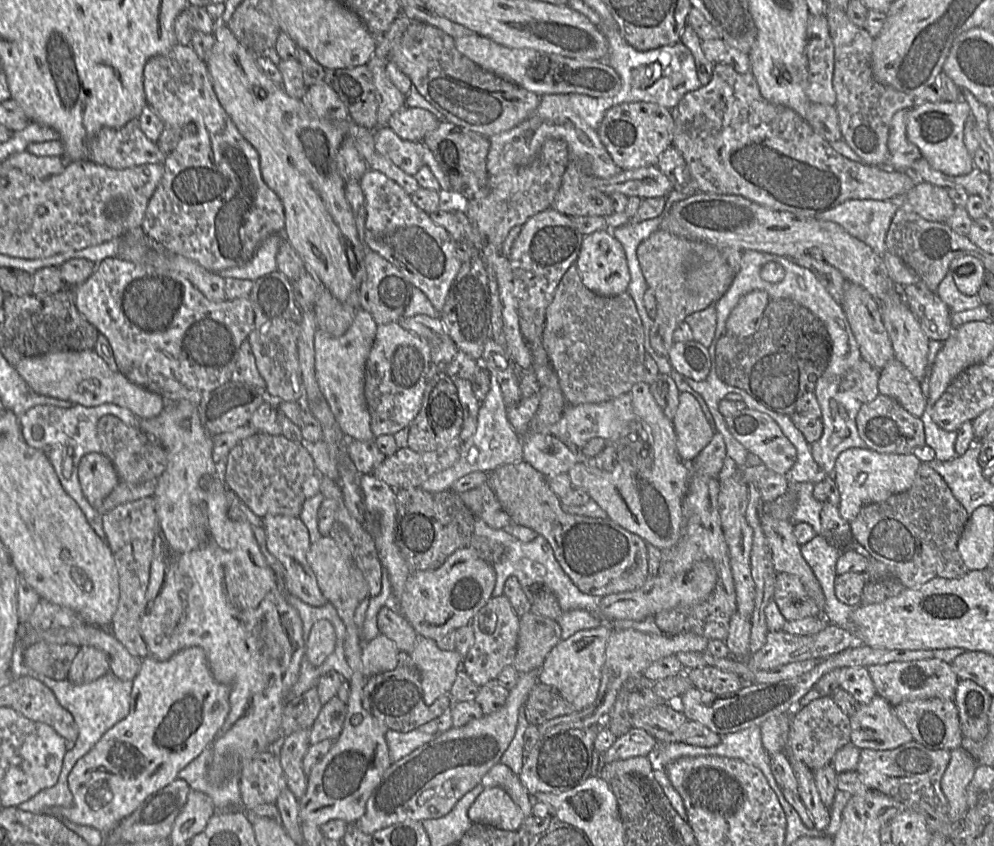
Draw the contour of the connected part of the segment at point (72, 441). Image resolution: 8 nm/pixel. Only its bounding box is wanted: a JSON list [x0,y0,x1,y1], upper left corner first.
[19,403,140,525]

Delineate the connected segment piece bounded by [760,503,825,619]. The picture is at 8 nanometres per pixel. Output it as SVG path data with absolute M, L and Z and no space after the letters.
M765 503L760 520L772 554L774 568L778 573L786 572L799 577L817 606L819 614L817 617L825 619L823 615L825 596L818 579L801 553L801 545L794 536L795 523L775 519L769 512L770 504L772 503Z

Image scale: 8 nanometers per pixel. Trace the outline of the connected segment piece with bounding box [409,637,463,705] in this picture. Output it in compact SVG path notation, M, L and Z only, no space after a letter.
M419 637L409 653L421 673L424 701L431 705L438 697L448 694L457 676L457 666L463 661L456 650L441 650L436 641Z

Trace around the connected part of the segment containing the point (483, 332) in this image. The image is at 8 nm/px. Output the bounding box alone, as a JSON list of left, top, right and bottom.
[439,257,491,360]

